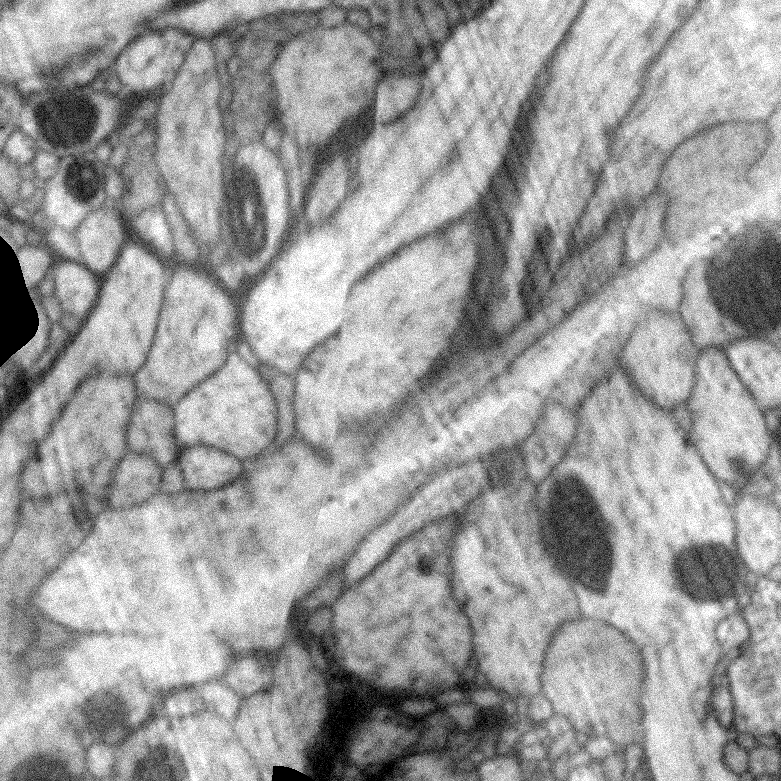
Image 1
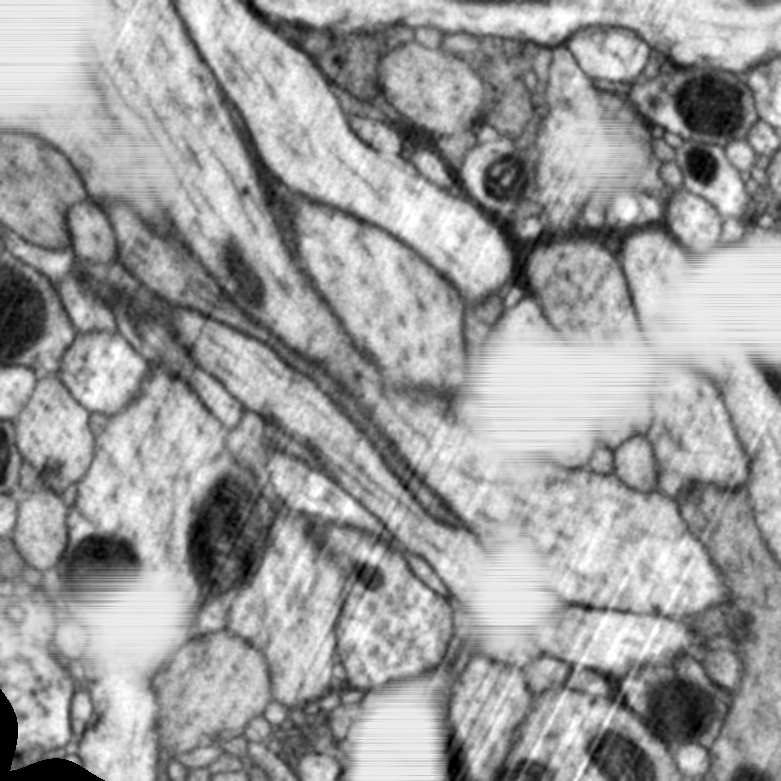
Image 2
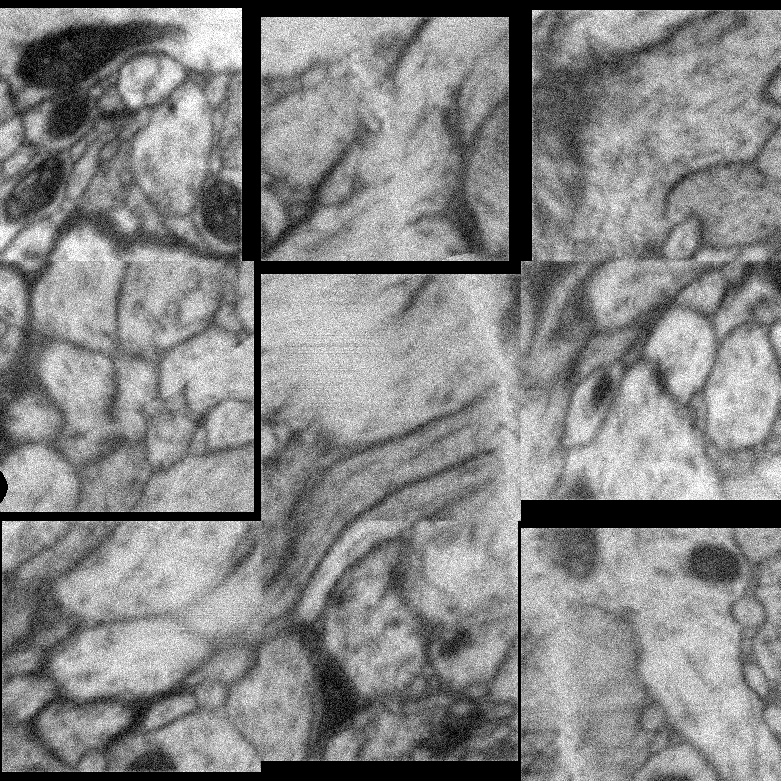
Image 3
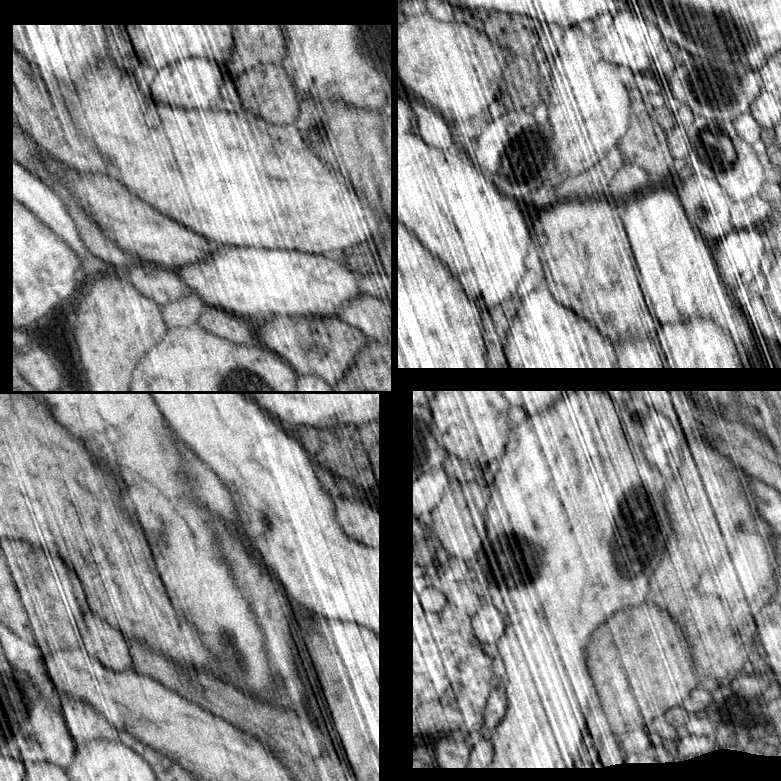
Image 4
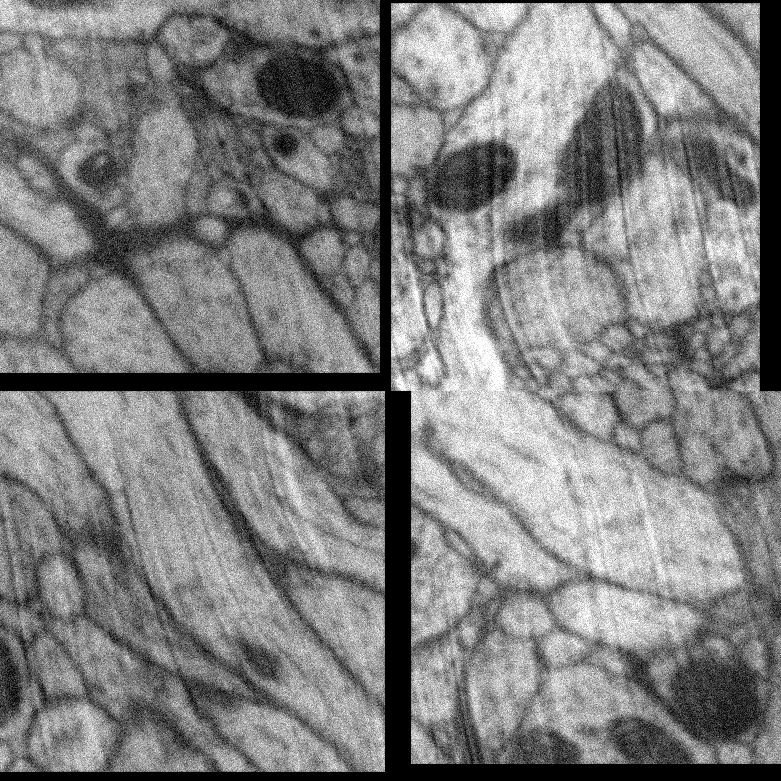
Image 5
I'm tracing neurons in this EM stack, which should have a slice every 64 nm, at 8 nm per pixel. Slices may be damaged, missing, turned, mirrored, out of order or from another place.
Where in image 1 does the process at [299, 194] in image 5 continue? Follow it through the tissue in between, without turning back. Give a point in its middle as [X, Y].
[99, 243]

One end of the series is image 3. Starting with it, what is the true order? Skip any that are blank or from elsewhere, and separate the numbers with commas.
3, 4, 1, 2, 5

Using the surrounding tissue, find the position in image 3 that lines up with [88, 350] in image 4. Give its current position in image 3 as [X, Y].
[301, 726]

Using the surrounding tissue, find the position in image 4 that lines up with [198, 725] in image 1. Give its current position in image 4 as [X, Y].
[199, 338]

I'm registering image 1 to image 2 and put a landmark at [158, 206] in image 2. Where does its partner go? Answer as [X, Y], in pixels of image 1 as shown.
[601, 193]

